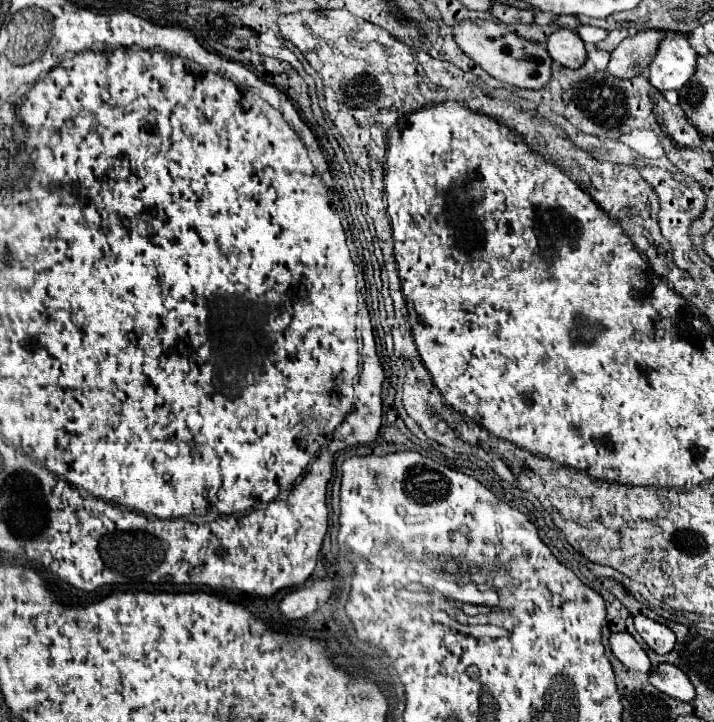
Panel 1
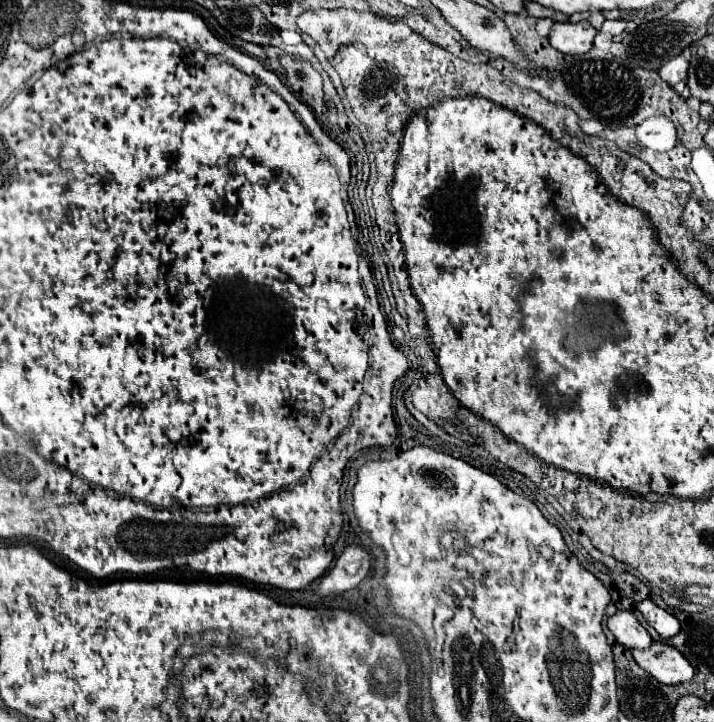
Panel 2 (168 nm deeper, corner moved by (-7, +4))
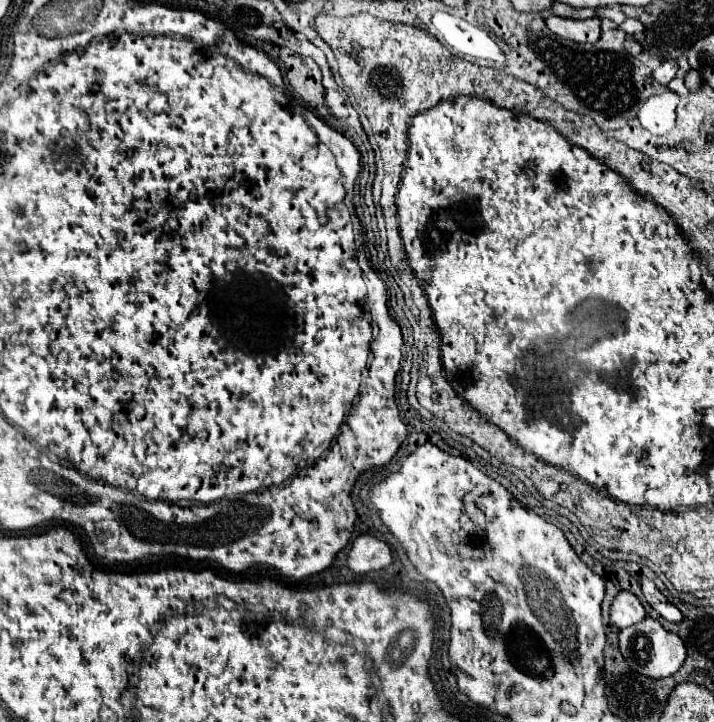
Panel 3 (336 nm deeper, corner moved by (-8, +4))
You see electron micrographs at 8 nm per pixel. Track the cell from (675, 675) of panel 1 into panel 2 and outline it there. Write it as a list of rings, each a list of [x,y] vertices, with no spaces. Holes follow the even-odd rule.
[[[653,642],[649,650],[631,650],[635,662],[661,684],[691,682],[695,672],[679,650],[665,642]]]

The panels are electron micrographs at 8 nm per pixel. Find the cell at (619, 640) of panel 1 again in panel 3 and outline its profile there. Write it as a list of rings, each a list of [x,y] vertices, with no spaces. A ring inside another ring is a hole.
[[[622,590],[616,594],[612,608],[610,608],[610,620],[614,626],[618,626],[620,630],[626,626],[632,626],[636,622],[640,622],[646,616],[642,602],[628,590]]]

